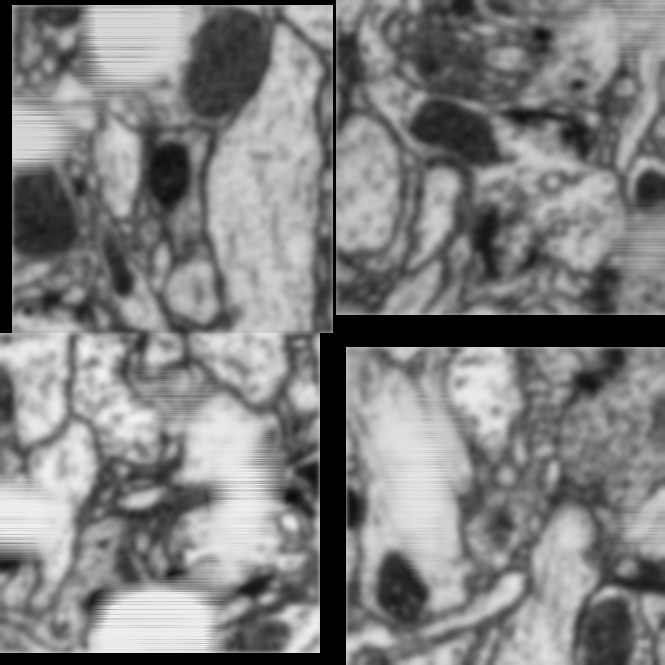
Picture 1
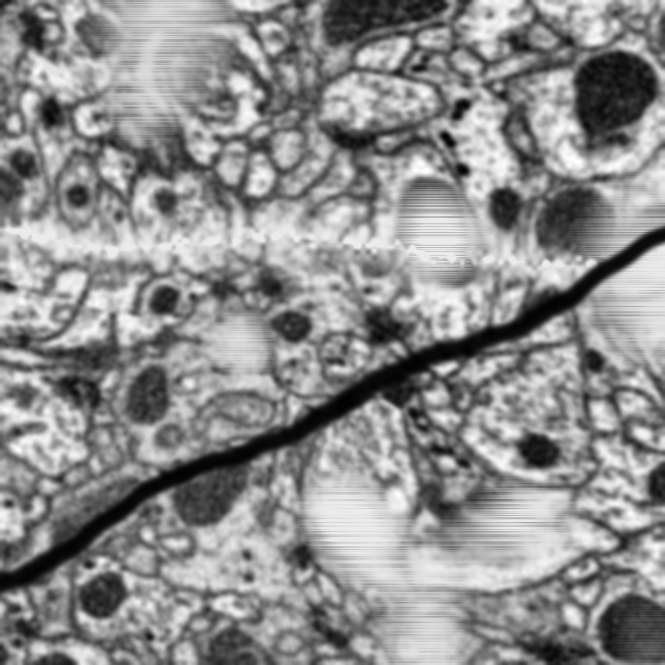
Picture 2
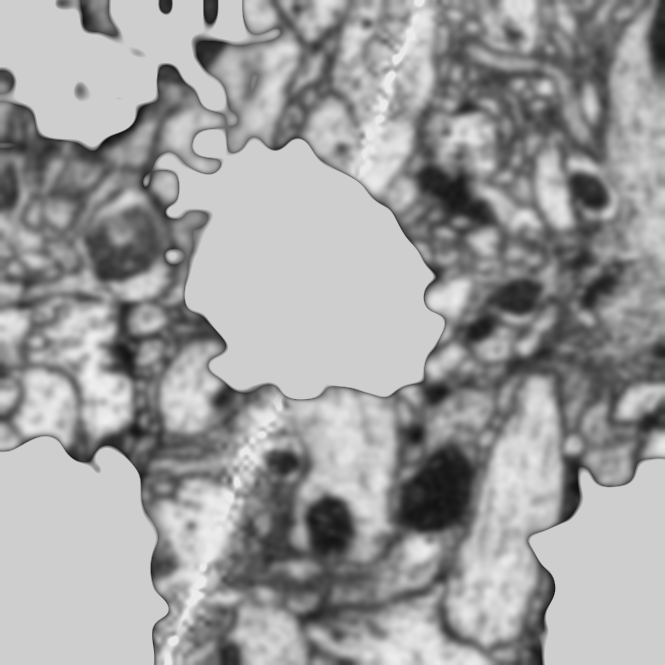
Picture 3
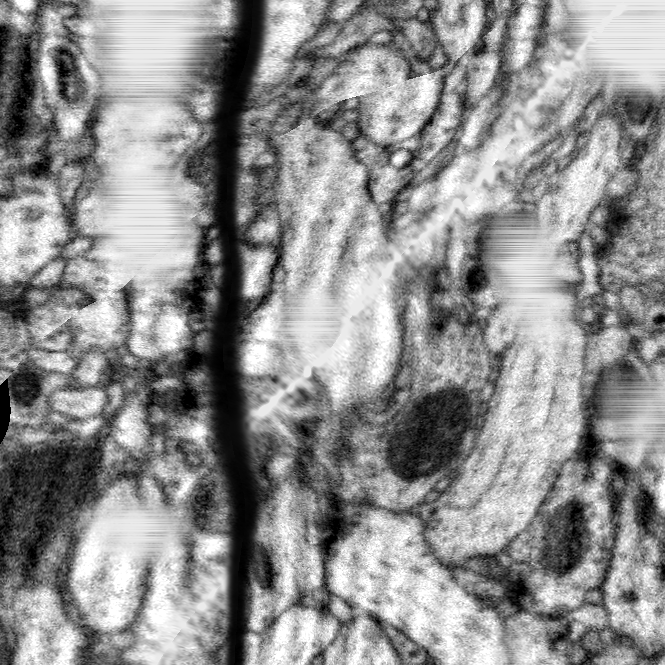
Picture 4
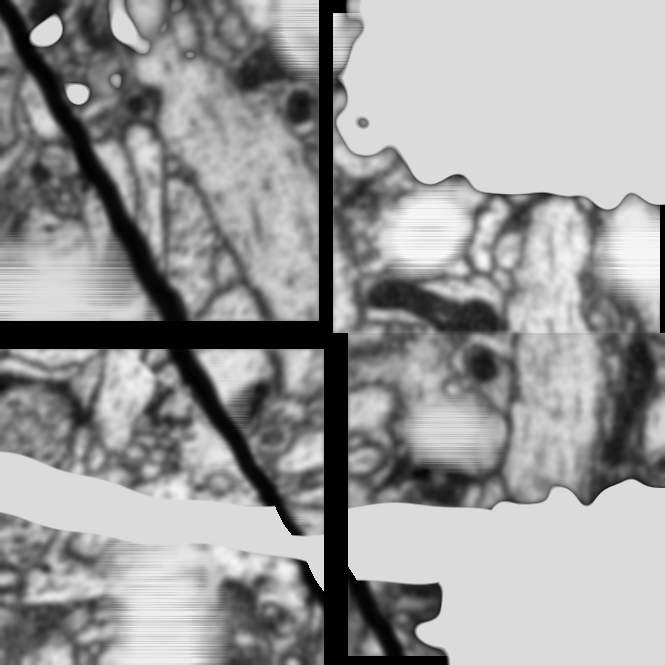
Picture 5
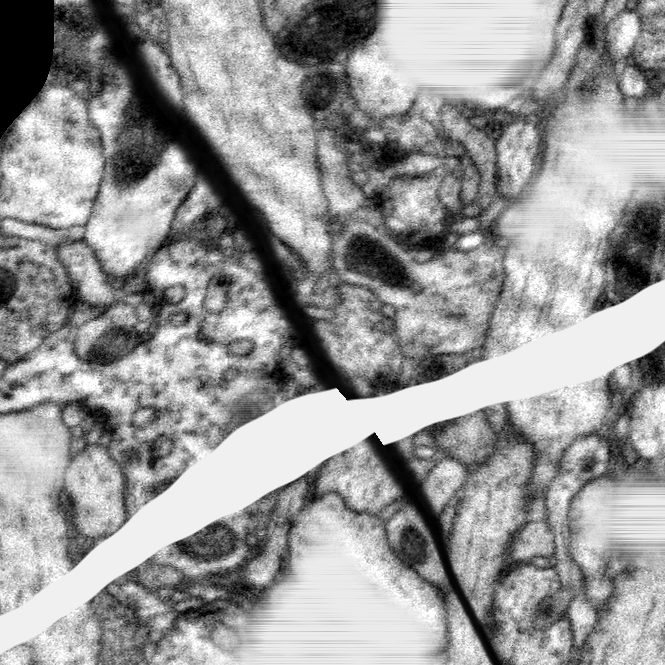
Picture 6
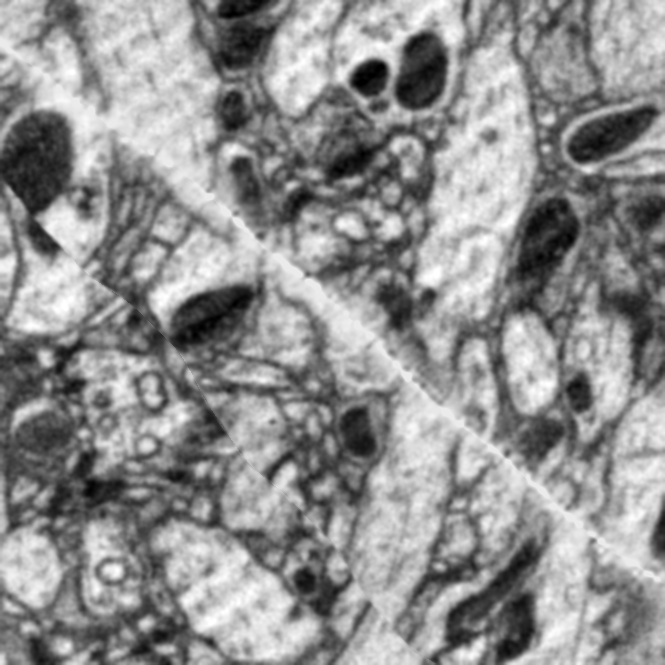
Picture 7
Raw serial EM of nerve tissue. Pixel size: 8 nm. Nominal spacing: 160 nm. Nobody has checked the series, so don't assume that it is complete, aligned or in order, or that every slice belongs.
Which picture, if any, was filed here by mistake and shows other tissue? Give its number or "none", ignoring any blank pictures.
2

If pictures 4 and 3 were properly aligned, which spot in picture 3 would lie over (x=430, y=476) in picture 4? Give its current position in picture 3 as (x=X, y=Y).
(x=441, y=528)

